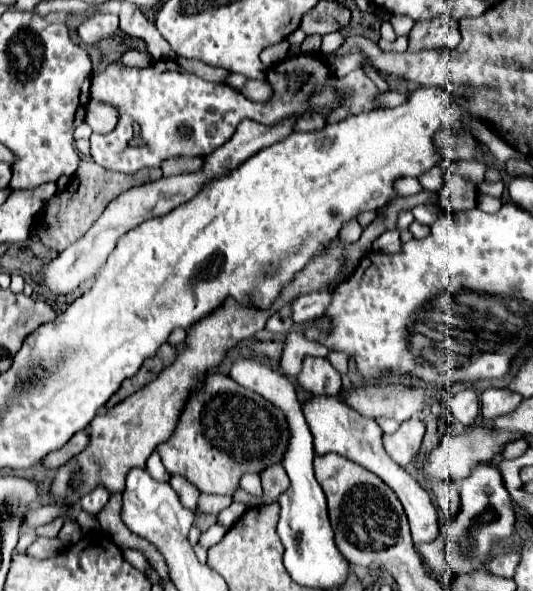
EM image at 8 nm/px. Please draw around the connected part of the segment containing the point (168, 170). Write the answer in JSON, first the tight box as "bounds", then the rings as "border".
{"bounds":[161,158,203,176],"border":[[[171,158],[163,162],[161,170],[163,176],[175,176],[183,172],[197,172],[201,166],[203,166],[203,158]]]}

